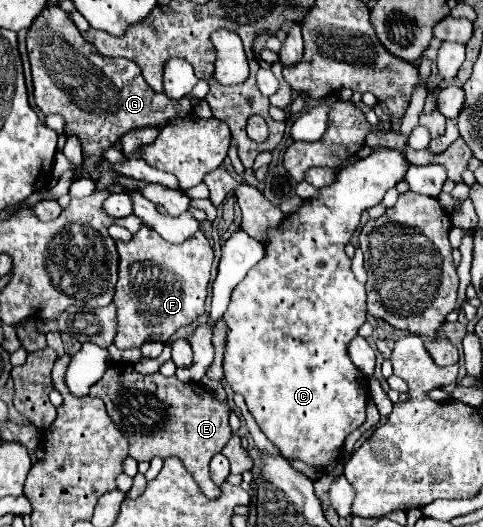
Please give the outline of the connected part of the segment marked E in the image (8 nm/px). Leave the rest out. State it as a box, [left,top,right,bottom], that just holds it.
[90,364,232,498]

